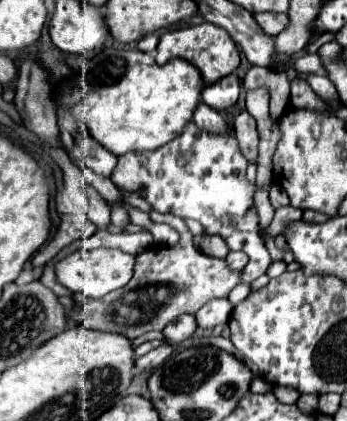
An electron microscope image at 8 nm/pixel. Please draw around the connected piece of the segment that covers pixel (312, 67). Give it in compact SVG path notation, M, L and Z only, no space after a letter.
M310 53L310 55L302 55L298 61L296 61L296 71L298 75L306 75L306 73L318 73L322 71L322 59L318 53Z

